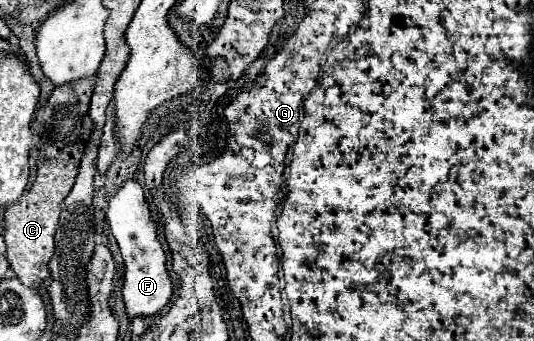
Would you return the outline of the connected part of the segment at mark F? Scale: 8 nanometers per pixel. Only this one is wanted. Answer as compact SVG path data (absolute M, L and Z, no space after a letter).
M127 179L117 189L117 193L109 199L107 221L125 263L123 301L127 307L127 315L133 319L133 317L149 317L159 313L171 299L173 283L167 275L165 251L161 241L157 239L157 229L155 223L151 221L149 207L145 203L143 187L135 179Z

